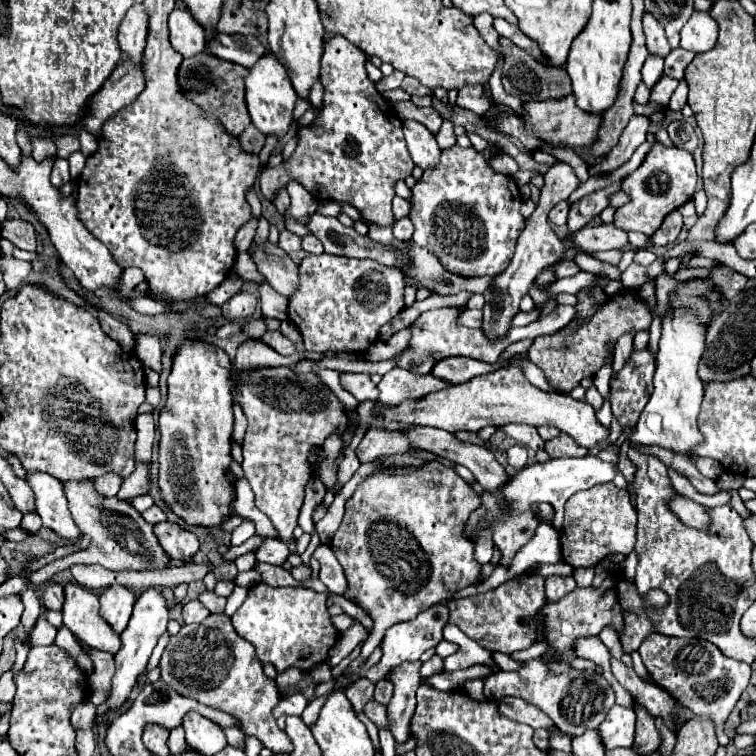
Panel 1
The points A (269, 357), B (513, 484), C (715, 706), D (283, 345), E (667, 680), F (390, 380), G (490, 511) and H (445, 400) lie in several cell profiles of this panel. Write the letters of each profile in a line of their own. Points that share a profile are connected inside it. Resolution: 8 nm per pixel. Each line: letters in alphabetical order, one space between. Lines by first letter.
A
B G
C E
D
F
H

